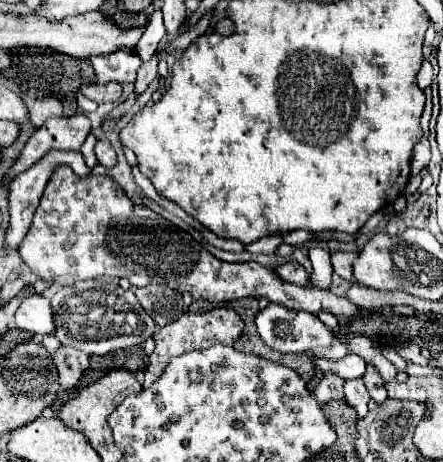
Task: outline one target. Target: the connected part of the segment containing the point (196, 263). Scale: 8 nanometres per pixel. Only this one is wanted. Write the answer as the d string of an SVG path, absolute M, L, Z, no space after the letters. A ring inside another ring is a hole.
M60 167L48 181L48 187L36 209L34 223L18 247L28 267L46 281L72 285L82 279L126 277L134 287L148 283L168 285L180 293L190 293L194 299L226 303L240 297L266 297L270 303L280 303L298 311L330 311L340 323L338 341L348 345L348 353L358 353L372 361L384 381L394 379L396 367L382 355L378 345L360 333L352 333L348 323L362 309L346 297L336 297L318 287L302 287L280 279L272 269L258 263L226 263L210 255L190 233L178 229L152 209L132 203L126 193L110 177L78 177L70 167Z

